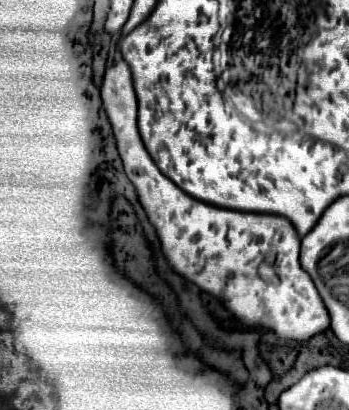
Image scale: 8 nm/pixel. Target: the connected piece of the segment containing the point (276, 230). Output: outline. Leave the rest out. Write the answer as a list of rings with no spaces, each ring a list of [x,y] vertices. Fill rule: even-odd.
[[[124,59],[106,67],[102,81],[102,101],[114,129],[118,151],[128,179],[134,183],[138,199],[156,227],[162,251],[170,265],[196,283],[202,291],[218,297],[244,325],[262,325],[272,329],[280,339],[310,339],[330,327],[326,307],[298,263],[300,239],[294,225],[280,215],[244,213],[208,205],[182,193],[152,163],[136,127],[136,93],[132,73]],[[266,255],[274,255],[274,273],[280,283],[268,283],[258,275],[258,265]]]

